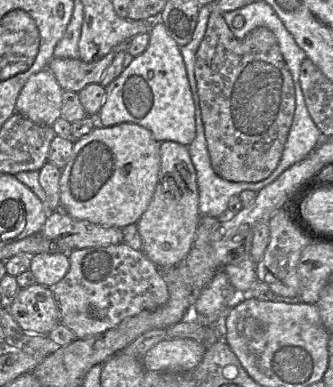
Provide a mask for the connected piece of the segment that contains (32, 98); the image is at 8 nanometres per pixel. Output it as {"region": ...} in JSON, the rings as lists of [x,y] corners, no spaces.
{"region":[[[45,68],[25,82],[16,100],[16,113],[34,123],[52,126],[61,116],[62,93],[53,73]]]}

